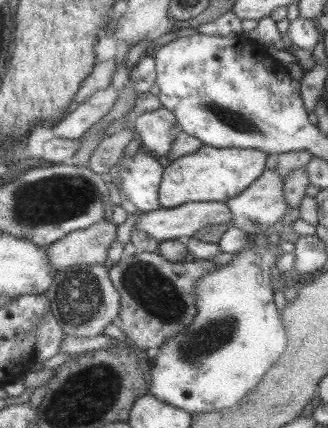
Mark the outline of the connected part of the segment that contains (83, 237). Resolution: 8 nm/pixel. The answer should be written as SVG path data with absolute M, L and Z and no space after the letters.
M105 220L67 233L46 247L52 269L63 270L74 264L104 266L107 251L116 240L116 226Z

